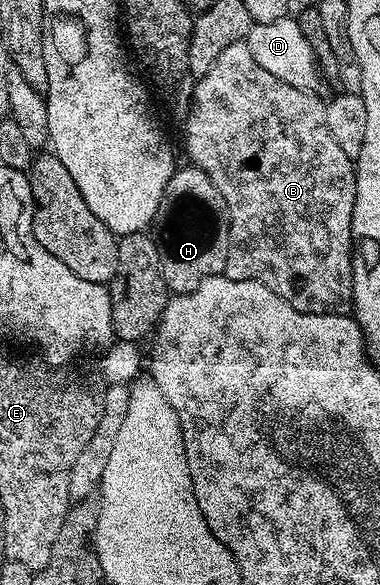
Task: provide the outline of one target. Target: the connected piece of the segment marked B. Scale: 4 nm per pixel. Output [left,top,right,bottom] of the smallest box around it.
[183,42,357,314]

